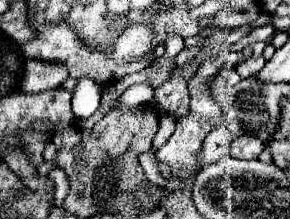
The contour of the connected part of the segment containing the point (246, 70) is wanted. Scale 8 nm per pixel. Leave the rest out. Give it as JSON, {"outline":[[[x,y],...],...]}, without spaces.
{"outline":[[[249,57],[249,59],[241,61],[241,63],[235,67],[235,71],[237,71],[241,77],[251,77],[251,75],[259,73],[259,71],[263,69],[263,65],[265,65],[265,59],[263,59],[263,57],[259,57],[259,59]]]}

